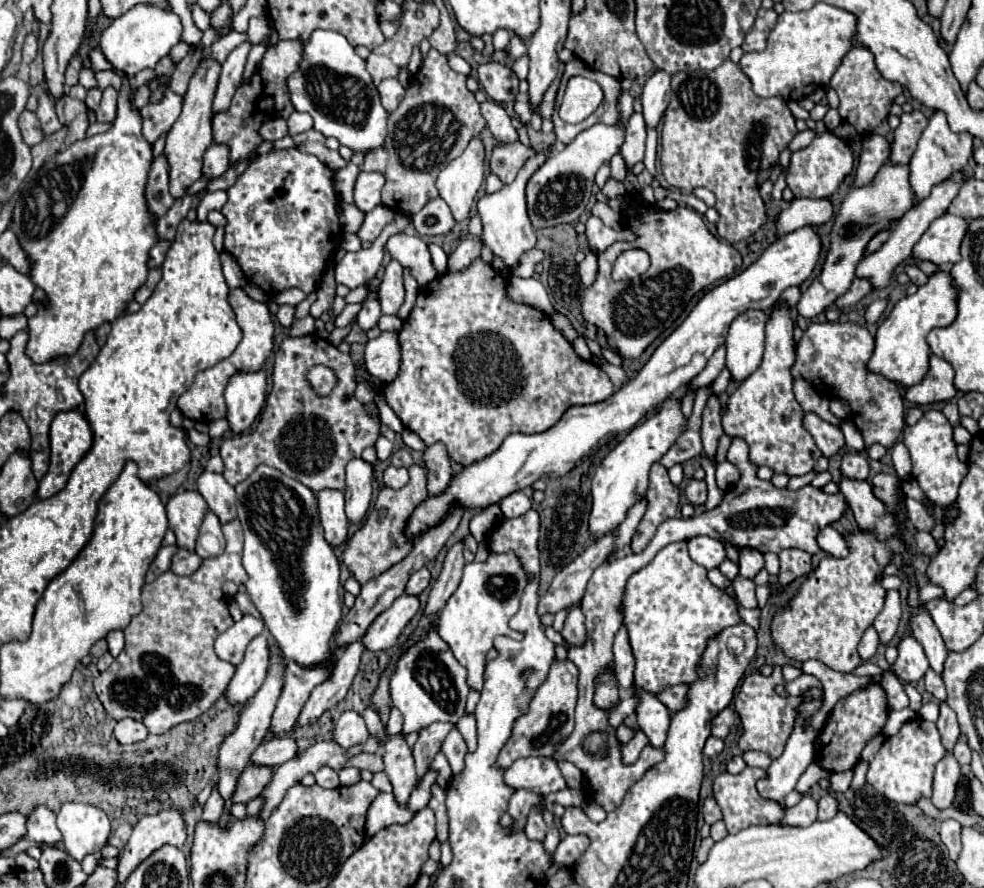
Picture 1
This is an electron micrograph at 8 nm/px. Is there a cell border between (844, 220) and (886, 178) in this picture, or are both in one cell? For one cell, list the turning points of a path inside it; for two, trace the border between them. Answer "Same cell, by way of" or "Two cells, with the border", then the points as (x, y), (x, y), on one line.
Same cell, by way of (868, 202)

